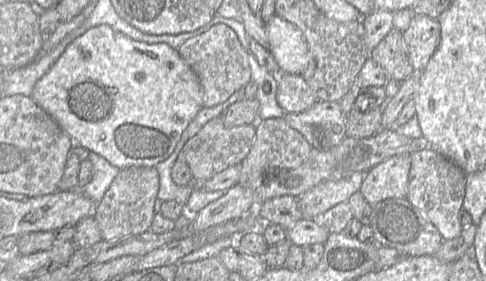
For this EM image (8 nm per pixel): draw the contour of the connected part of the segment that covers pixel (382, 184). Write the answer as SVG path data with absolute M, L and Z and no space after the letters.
M410 154L390 157L365 174L360 193L372 208L388 198L406 198L410 166Z

